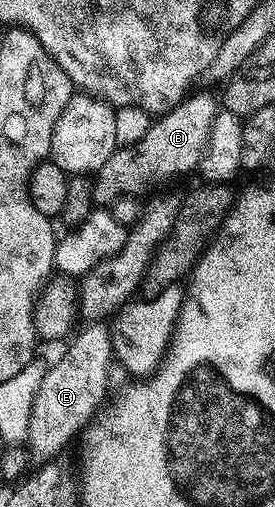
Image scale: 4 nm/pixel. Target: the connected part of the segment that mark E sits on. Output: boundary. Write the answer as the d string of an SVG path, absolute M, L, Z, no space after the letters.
M102 323L84 325L69 338L62 358L47 368L40 389L36 391L35 402L32 403L28 449L42 463L61 454L58 452L93 419L94 412L106 397L106 391L111 388L110 372L116 361L111 333L102 333Z

